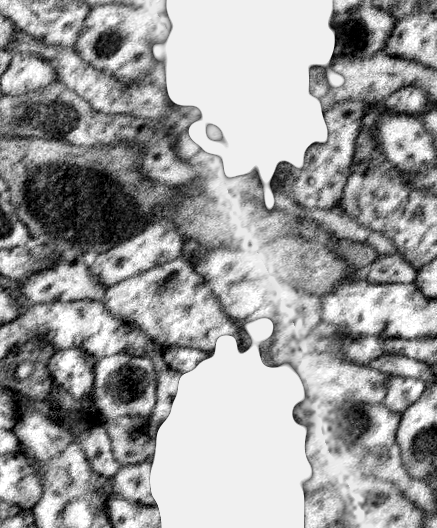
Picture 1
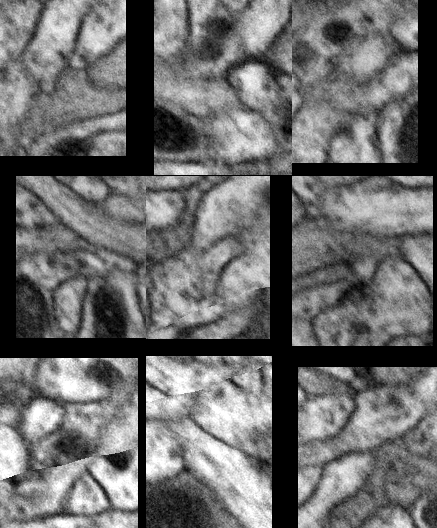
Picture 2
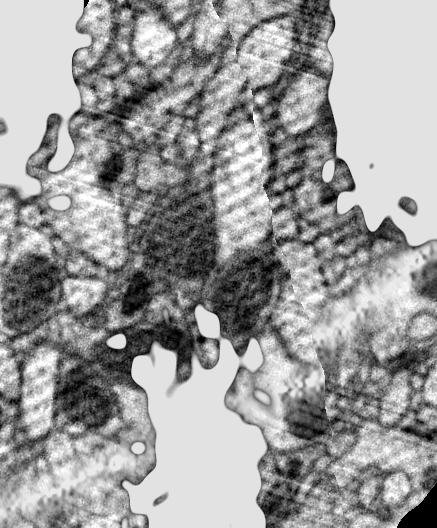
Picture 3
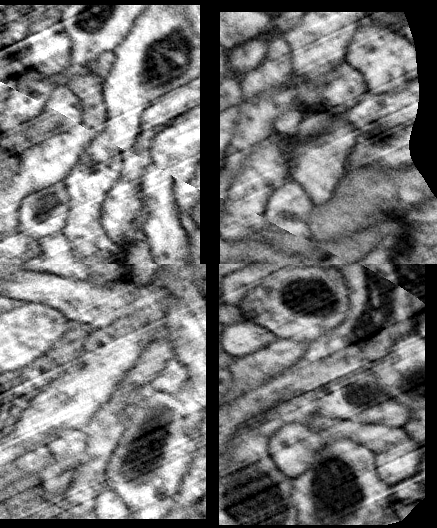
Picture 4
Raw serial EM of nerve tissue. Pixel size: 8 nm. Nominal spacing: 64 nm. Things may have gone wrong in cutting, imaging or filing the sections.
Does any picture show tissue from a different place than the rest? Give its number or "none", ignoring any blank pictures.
3

